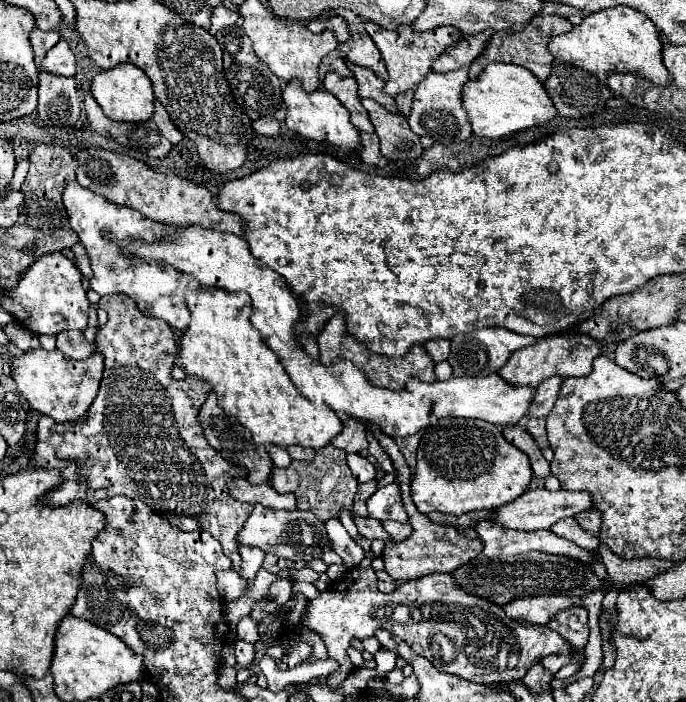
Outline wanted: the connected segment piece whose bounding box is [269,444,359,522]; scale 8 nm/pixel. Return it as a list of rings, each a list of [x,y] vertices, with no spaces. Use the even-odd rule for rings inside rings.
[[[327,444],[321,450],[317,450],[317,456],[313,462],[291,462],[287,468],[273,468],[269,484],[277,492],[293,492],[297,496],[297,508],[313,512],[321,522],[329,518],[339,518],[339,510],[345,506],[351,510],[353,498],[357,492],[357,480],[353,478],[345,452]]]

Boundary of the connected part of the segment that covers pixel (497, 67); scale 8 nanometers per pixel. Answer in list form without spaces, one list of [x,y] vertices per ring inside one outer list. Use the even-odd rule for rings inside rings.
[[[489,64],[477,80],[469,80],[463,88],[463,106],[469,114],[473,132],[493,140],[531,126],[541,126],[557,116],[545,86],[527,68],[517,64]]]

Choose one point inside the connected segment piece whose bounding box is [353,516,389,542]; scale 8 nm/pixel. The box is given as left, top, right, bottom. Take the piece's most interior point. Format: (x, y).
(370, 528)

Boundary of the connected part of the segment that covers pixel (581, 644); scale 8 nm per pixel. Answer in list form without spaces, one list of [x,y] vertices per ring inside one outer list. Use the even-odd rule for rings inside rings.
[[[571,606],[553,620],[547,622],[547,626],[555,632],[559,632],[571,646],[575,648],[585,648],[587,636],[589,636],[589,626],[587,626],[587,610],[581,606]]]

